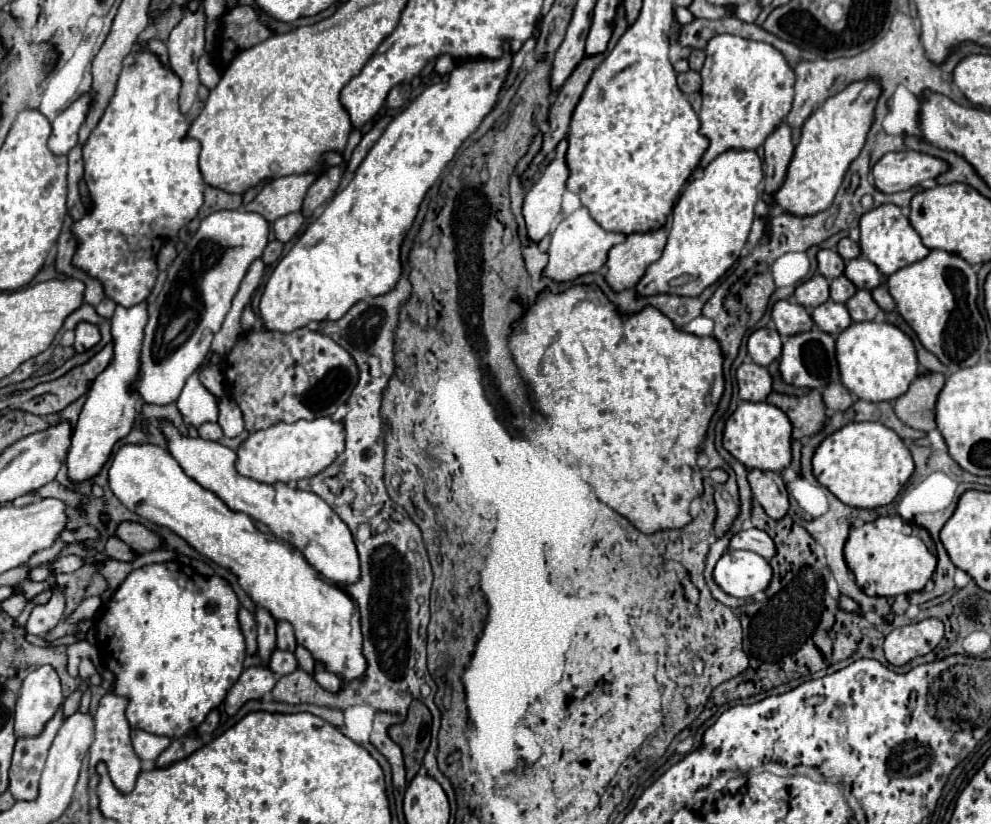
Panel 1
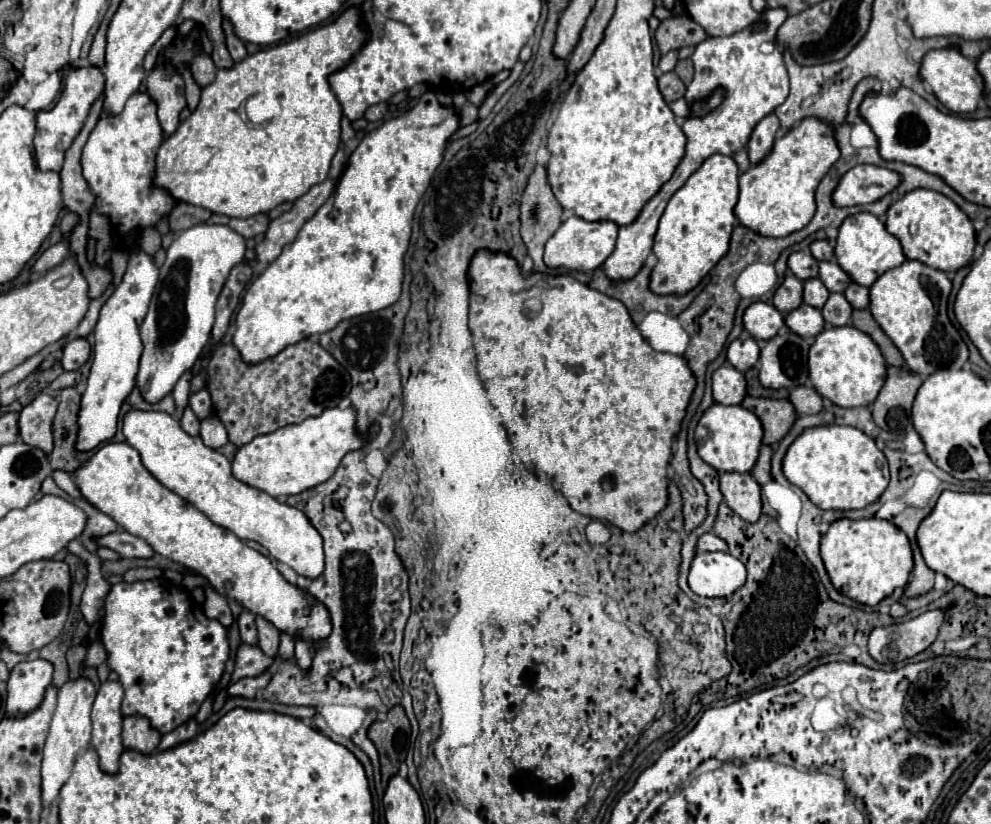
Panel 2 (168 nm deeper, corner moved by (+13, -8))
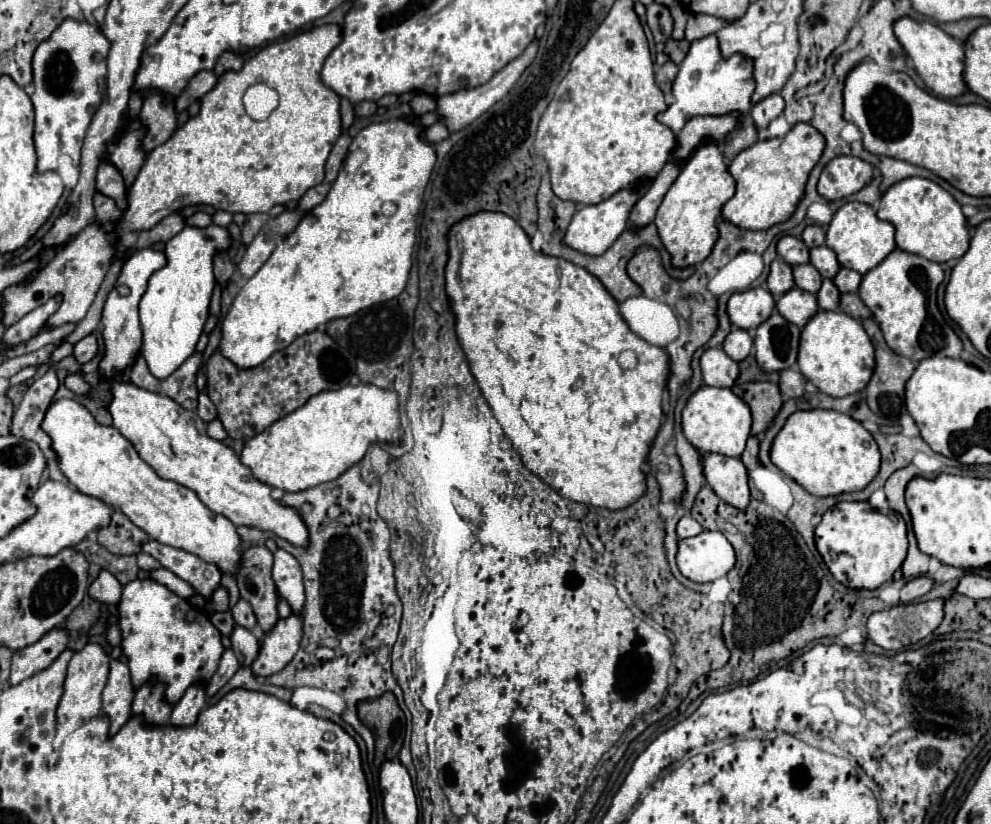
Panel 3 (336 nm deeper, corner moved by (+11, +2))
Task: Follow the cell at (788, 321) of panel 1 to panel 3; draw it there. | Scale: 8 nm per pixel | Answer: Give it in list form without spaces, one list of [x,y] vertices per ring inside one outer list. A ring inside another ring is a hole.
[[[750,288],[744,292],[734,292],[726,304],[730,322],[742,330],[756,330],[766,316],[772,314],[776,306],[774,296],[766,288]]]

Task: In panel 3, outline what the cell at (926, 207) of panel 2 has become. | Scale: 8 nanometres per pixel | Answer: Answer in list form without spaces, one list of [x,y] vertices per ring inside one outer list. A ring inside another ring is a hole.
[[[904,178],[892,184],[880,198],[878,218],[890,222],[896,228],[896,246],[904,252],[924,256],[932,262],[948,262],[960,258],[970,246],[970,234],[966,230],[966,218],[960,204],[936,182],[926,178]]]

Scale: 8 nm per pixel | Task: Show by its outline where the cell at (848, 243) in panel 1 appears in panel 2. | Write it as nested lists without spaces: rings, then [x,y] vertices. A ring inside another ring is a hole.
[[[816,240],[810,244],[810,250],[812,250],[812,256],[816,260],[834,260],[834,248],[826,242],[826,240]]]

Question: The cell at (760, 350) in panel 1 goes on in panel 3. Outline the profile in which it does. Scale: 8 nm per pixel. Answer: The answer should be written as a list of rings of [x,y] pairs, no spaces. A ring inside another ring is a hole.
[[[732,328],[732,332],[726,336],[726,340],[724,340],[724,352],[734,360],[734,362],[742,362],[748,354],[750,354],[750,350],[752,350],[752,338],[750,338],[750,334],[746,332],[746,330],[742,330],[742,328]]]

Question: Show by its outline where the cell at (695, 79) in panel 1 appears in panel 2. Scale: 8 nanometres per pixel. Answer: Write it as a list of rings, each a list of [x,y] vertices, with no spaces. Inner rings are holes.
[[[674,72],[662,74],[662,76],[658,78],[658,86],[660,86],[660,92],[662,92],[662,96],[664,96],[664,100],[666,100],[668,104],[674,102],[674,100],[678,100],[678,98],[684,98],[684,94],[686,94],[684,82],[682,82]]]

